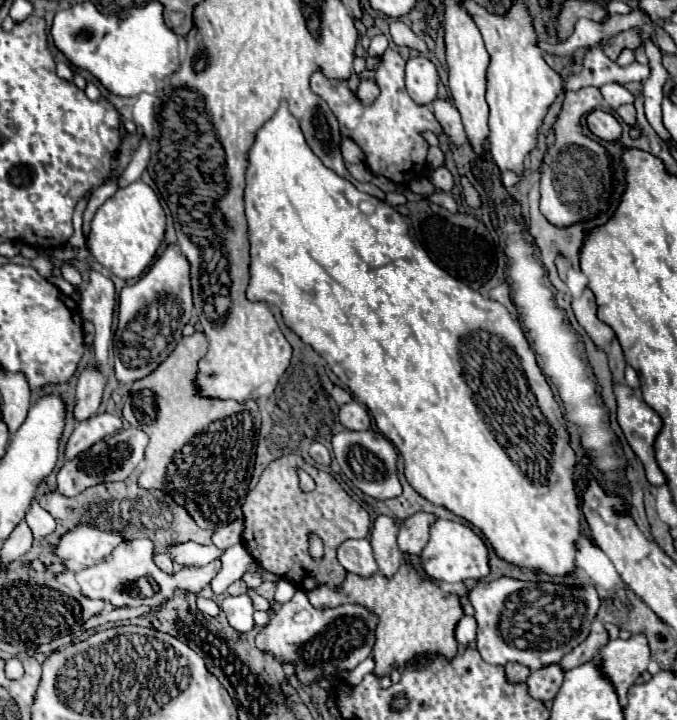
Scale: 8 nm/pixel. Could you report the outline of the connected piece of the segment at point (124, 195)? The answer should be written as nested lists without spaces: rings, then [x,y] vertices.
[[[136,180],[124,188],[120,188],[112,198],[108,198],[94,214],[90,222],[88,248],[96,262],[100,262],[114,276],[130,280],[138,278],[154,260],[158,246],[162,244],[166,234],[166,214],[156,196],[156,192]]]

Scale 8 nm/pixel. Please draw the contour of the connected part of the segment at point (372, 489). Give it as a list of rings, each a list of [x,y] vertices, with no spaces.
[[[342,430],[332,438],[332,450],[334,456],[342,468],[342,472],[348,476],[348,480],[360,488],[364,494],[376,498],[376,500],[388,500],[402,494],[402,486],[396,476],[396,450],[388,438],[384,438],[376,430],[366,432],[354,432],[354,430]]]

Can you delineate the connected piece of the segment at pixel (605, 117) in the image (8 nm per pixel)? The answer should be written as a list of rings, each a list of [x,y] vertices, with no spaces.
[[[592,110],[586,116],[586,124],[588,124],[588,130],[604,142],[618,142],[622,138],[622,124],[612,112]]]

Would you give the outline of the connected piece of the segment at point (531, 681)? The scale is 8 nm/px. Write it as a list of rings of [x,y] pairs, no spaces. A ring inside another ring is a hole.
[[[548,664],[540,668],[540,672],[532,672],[526,680],[528,692],[542,702],[552,700],[560,690],[562,682],[564,682],[564,670],[560,668],[560,664]]]

